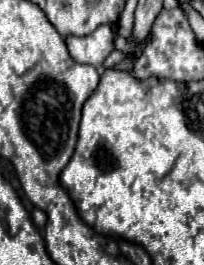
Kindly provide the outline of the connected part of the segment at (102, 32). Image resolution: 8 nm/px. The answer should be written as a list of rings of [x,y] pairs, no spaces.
[[[100,26],[88,36],[66,36],[66,46],[70,56],[80,64],[100,66],[104,58],[114,50],[114,36],[110,26]]]

